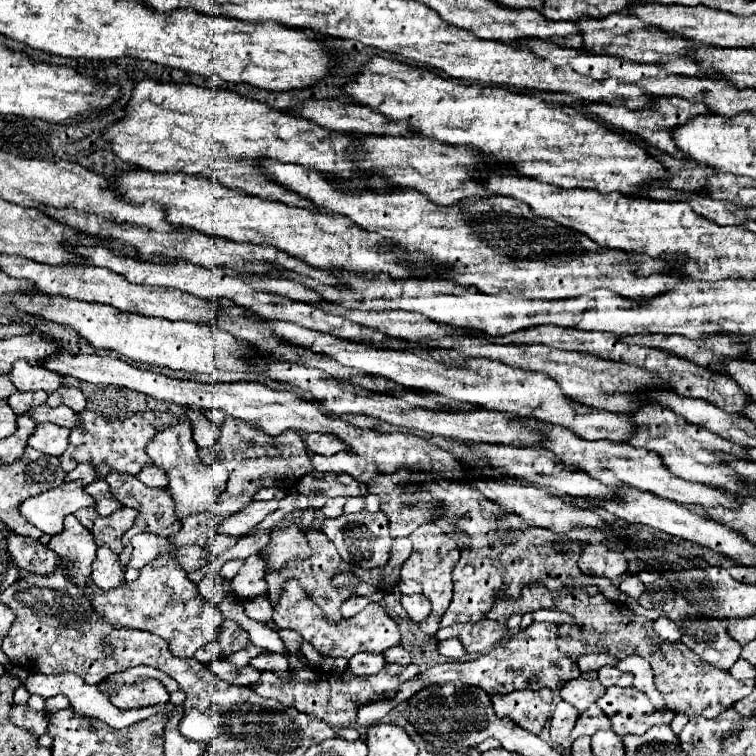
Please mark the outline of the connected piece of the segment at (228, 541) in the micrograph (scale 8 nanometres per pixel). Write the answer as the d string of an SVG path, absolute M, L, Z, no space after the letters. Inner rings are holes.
M216 534L216 536L214 536L210 542L208 542L208 550L210 550L212 554L220 554L220 552L224 552L224 550L232 548L236 542L238 542L238 538L236 538L236 536Z

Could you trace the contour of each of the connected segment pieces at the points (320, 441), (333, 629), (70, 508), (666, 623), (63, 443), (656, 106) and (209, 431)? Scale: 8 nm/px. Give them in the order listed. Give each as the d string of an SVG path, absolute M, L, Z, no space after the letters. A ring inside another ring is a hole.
M314 432L314 434L308 434L306 448L312 454L332 456L332 454L336 454L340 450L346 450L346 444L342 440L338 440L336 436L332 436L332 434L318 434L318 432Z
M286 582L282 598L278 606L274 608L272 620L280 628L290 628L296 630L306 642L310 642L320 654L326 656L342 656L342 658L352 658L358 652L368 652L368 654L382 654L384 650L398 646L400 644L400 630L398 624L386 614L386 610L380 604L368 604L360 614L354 618L342 618L336 624L328 624L322 610L304 594L304 590L298 586L298 582Z
M66 482L58 488L26 498L18 510L38 530L54 536L62 532L62 520L66 514L74 514L76 510L88 506L94 506L94 498L84 492L82 482Z
M660 616L656 622L654 622L654 630L656 634L666 640L666 642L676 642L680 640L680 628L668 618L668 616Z
M42 422L34 428L34 434L28 438L28 446L40 450L42 454L60 456L68 446L68 428L56 426L52 422Z
M658 96L652 100L650 106L642 108L642 110L630 110L622 104L606 104L606 102L594 102L594 104L588 104L588 102L582 102L582 110L584 112L590 112L590 114L596 114L600 120L606 120L608 124L612 124L614 128L622 130L622 132L628 132L632 136L636 136L638 140L642 140L644 144L648 146L654 146L662 152L668 152L670 156L674 158L682 158L682 154L678 154L678 150L674 150L674 142L670 138L670 126L678 126L678 122L686 122L686 118L690 118L690 114L708 114L710 110L706 108L706 104L702 102L690 102L686 98L678 98L678 96Z
M188 410L186 416L192 424L192 436L194 436L194 442L198 444L198 448L212 448L212 444L220 436L220 430L202 412Z

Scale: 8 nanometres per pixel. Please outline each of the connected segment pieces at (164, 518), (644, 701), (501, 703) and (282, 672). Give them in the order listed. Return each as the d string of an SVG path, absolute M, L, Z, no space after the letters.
M108 474L106 482L110 484L110 494L114 500L118 500L122 506L134 508L138 512L134 526L126 532L126 544L124 544L124 552L120 554L120 564L122 568L128 566L130 554L132 554L132 536L140 534L140 532L154 532L166 538L172 538L178 534L180 530L180 522L174 518L174 502L170 502L170 494L166 494L166 488L148 488L142 482L138 482L136 476L128 476L128 474Z
M610 686L606 688L606 694L598 700L598 706L604 710L604 714L612 720L612 728L616 734L626 736L626 734L644 734L648 728L656 724L670 724L674 712L666 706L664 710L656 710L648 696L636 688L618 688Z
M550 688L516 690L510 694L496 694L492 696L492 702L498 716L508 716L518 726L538 734L550 716L552 692Z
M266 652L256 656L250 662L254 668L258 668L260 672L274 672L280 678L292 678L294 672L288 668L288 658L282 654L274 654L274 652Z

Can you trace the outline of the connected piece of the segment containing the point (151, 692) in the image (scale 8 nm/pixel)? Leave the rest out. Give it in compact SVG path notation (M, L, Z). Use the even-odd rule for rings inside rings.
M140 682L138 686L118 686L116 696L110 702L122 710L146 708L156 704L166 704L170 700L166 688L160 682Z

